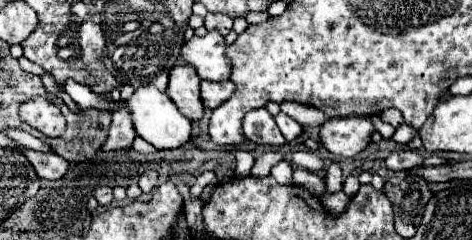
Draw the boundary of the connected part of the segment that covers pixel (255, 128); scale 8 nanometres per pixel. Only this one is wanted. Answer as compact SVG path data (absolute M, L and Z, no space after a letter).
M266 108L252 110L244 116L244 134L250 142L262 146L284 146L286 138L278 130L274 118L268 114Z

